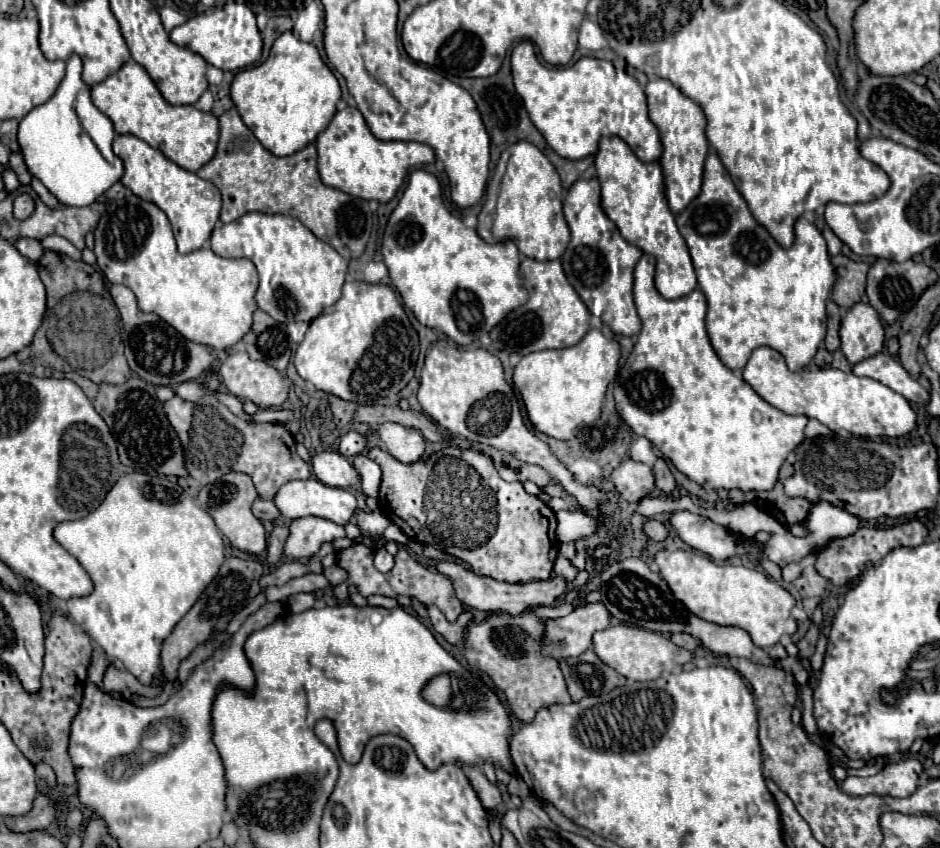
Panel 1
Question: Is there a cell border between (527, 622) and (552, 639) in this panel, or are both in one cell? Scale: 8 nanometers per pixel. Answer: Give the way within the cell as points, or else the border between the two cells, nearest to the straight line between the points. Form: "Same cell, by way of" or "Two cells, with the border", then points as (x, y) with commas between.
Two cells, with the border (544, 619), (544, 632), (541, 636), (541, 639), (539, 640), (540, 647), (542, 648), (542, 655), (546, 657), (555, 657), (556, 659), (560, 659)

